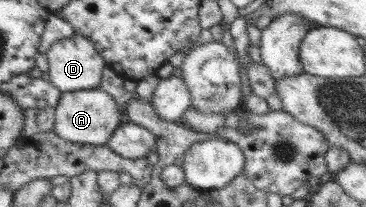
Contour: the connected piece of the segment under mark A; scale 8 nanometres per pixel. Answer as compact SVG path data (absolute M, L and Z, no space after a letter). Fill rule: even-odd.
M100 87L84 91L64 91L55 107L53 131L68 143L107 145L114 130L125 120L120 108L114 98Z

